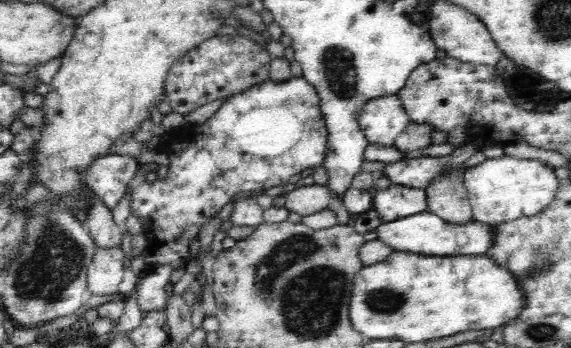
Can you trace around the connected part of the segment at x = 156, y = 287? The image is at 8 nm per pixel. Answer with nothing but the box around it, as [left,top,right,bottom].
[136,265,174,315]

